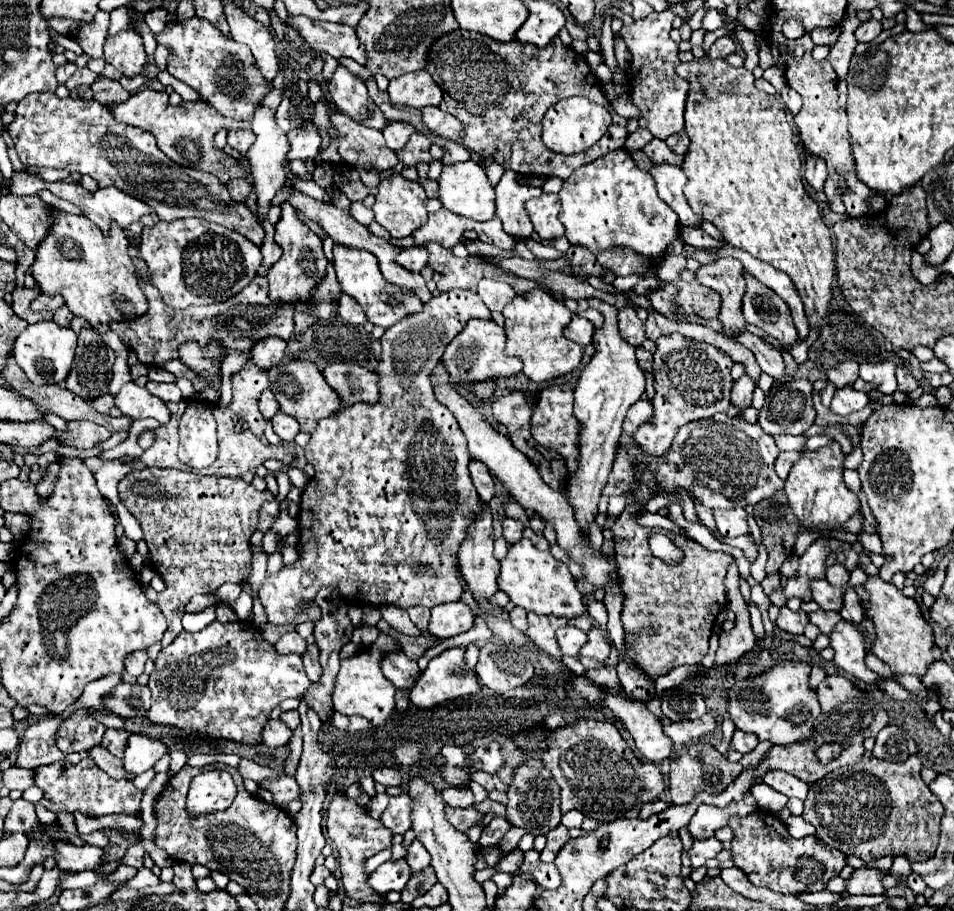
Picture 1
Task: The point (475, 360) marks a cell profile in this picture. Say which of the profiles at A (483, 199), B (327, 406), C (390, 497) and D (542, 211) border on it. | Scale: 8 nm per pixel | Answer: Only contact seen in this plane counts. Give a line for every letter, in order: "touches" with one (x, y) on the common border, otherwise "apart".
A: apart
B: apart
C: touches (459, 332)
D: apart

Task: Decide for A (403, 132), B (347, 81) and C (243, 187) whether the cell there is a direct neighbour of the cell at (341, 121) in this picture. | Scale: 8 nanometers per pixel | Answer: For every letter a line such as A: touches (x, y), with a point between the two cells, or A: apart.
A: touches (385, 142)
B: touches (359, 122)
C: apart

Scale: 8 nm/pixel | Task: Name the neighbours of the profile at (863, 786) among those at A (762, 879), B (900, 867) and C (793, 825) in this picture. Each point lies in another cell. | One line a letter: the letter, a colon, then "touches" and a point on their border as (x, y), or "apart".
A: touches (830, 846)
B: touches (903, 856)
C: touches (810, 823)

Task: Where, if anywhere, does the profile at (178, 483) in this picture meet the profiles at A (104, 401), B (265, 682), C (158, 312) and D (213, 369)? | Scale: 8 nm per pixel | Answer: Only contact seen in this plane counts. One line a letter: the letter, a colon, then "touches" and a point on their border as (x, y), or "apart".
A: apart
B: touches (173, 640)
C: apart
D: apart

